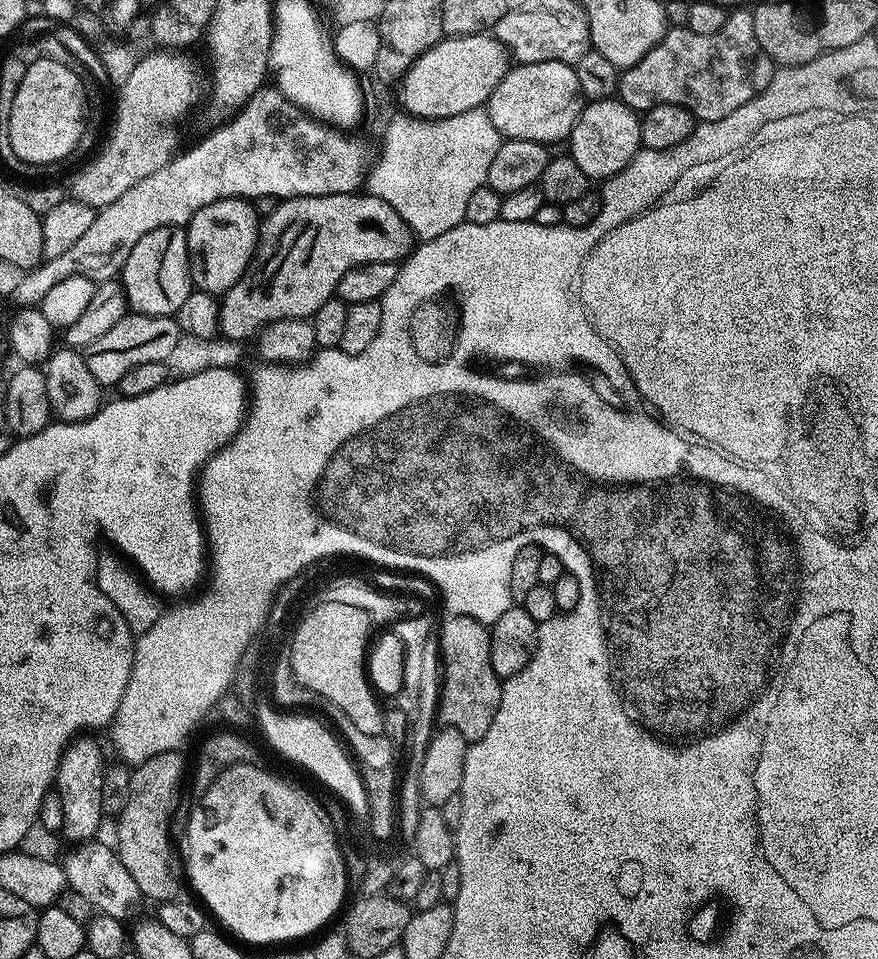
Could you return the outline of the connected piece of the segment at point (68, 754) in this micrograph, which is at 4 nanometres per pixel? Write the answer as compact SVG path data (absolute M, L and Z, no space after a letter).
M80 734L71 744L67 744L64 748L62 758L56 767L56 778L54 781L54 792L61 796L62 809L65 815L64 827L62 836L71 842L91 841L96 831L100 828L100 820L105 819L104 811L102 810L102 774L106 767L106 759L104 760L104 752L100 749L100 744L96 740L91 740L91 735Z

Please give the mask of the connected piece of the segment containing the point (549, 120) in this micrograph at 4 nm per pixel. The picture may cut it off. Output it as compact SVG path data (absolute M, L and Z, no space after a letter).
M558 61L517 63L509 67L486 105L490 121L497 127L501 137L529 140L545 146L553 146L559 140L567 141L571 137L581 107L576 69L571 64Z

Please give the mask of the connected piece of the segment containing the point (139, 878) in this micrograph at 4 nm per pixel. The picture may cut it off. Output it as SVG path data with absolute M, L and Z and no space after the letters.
M183 751L154 754L144 764L131 769L130 798L120 812L116 824L114 849L122 865L137 883L141 897L163 902L177 899L176 880L172 877L172 840L168 837L168 823L176 804L176 791L184 776Z

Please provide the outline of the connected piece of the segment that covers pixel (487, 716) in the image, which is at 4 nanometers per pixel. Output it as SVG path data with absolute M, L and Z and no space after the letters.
M445 615L444 625L439 625L439 663L442 665L442 681L440 684L438 720L441 725L458 730L462 738L475 742L490 730L490 722L500 709L502 698L502 681L494 674L494 666L490 666L490 631L482 622L469 616Z

